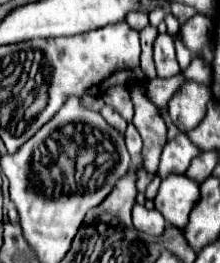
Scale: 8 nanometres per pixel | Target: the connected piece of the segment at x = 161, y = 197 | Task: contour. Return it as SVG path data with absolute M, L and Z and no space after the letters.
M169 175L161 181L159 193L155 197L155 209L161 211L167 223L175 227L185 227L189 223L189 213L201 199L201 183L187 175Z

